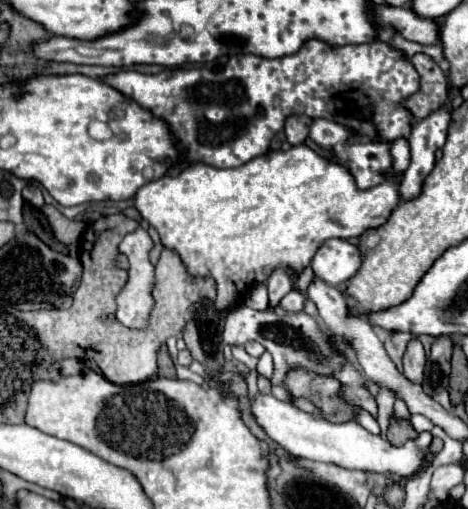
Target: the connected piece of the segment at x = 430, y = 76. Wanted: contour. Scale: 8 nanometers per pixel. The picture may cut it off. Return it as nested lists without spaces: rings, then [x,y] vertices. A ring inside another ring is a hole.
[[[415,53],[413,57],[409,57],[409,61],[417,69],[421,83],[419,91],[413,93],[411,97],[405,97],[403,103],[417,119],[423,119],[437,111],[441,105],[445,105],[449,81],[445,71],[425,53]]]

